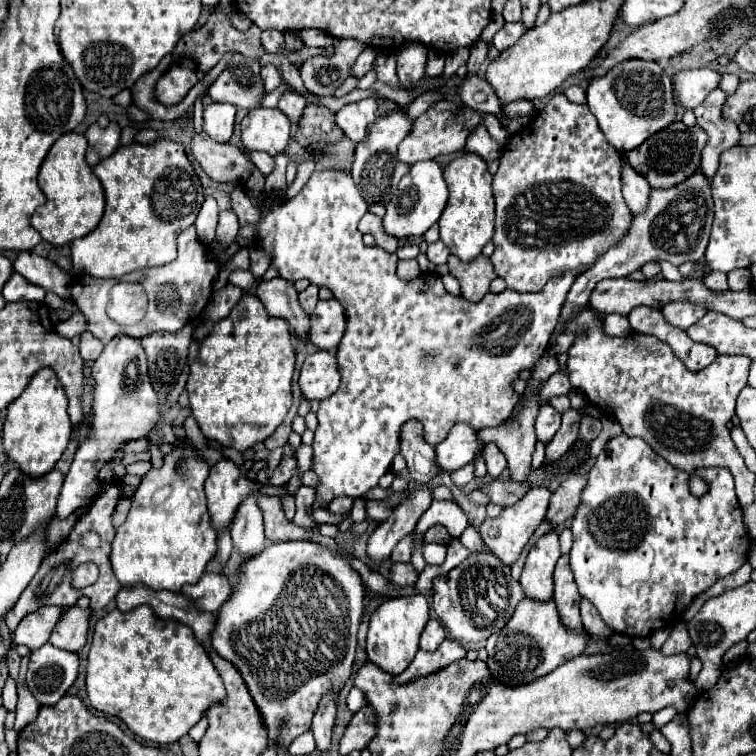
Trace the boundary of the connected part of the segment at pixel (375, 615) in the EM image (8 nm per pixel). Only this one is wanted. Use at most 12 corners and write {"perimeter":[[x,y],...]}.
{"perimeter":[[423,595],[371,613],[367,659],[399,675],[429,621]]}

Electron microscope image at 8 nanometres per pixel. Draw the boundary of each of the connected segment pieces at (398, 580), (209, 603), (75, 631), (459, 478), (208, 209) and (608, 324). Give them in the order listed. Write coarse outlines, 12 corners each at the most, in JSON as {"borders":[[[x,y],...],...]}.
{"borders":[[[393,563],[391,583],[405,587],[417,581],[407,563]],[[203,573],[183,587],[203,611],[217,611],[231,597],[225,573]],[[65,607],[49,643],[79,651],[87,639],[89,611]],[[479,451],[471,463],[451,473],[455,485],[463,487],[475,477],[475,463],[483,457]],[[207,195],[195,229],[205,245],[215,239],[217,201]],[[605,315],[607,335],[631,331],[625,315]]]}

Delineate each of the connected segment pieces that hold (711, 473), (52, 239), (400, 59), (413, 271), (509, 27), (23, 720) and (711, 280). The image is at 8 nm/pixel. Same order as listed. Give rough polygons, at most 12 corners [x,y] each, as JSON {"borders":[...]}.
{"borders":[[[613,437],[575,511],[571,571],[627,637],[675,625],[751,537],[709,491]],[[65,133],[49,149],[31,225],[51,245],[97,227],[101,181],[87,139]],[[405,45],[397,51],[397,75],[403,85],[425,77],[427,47]],[[415,259],[399,261],[397,275],[403,281],[415,279],[421,269]],[[505,23],[493,37],[497,51],[519,41],[527,29],[523,23]],[[19,685],[15,731],[33,723],[39,701]],[[713,271],[703,277],[711,291],[727,289],[727,275]]]}

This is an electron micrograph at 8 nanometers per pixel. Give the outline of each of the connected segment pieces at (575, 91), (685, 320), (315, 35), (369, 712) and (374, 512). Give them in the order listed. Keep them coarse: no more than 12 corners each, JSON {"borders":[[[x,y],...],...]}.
{"borders":[[[579,85],[563,91],[569,101],[585,103],[585,89]],[[667,303],[661,311],[671,325],[689,329],[707,313],[699,305]],[[306,29],[299,37],[309,47],[333,45],[333,37],[325,31]],[[357,711],[339,741],[339,755],[365,749],[375,735],[375,713]],[[367,501],[367,515],[385,521],[391,507],[385,501]]]}

